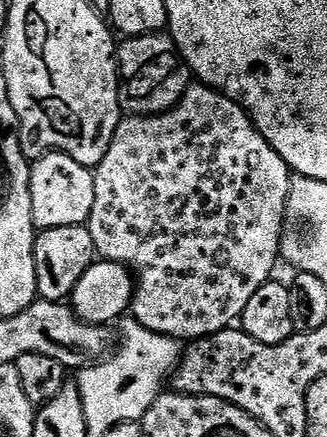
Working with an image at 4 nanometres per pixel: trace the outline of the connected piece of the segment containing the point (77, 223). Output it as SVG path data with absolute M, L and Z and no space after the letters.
M52 151L33 160L30 192L35 228L47 231L61 227L81 227L90 218L92 201L96 201L94 173L91 168L80 165L80 161L72 161L72 157Z

